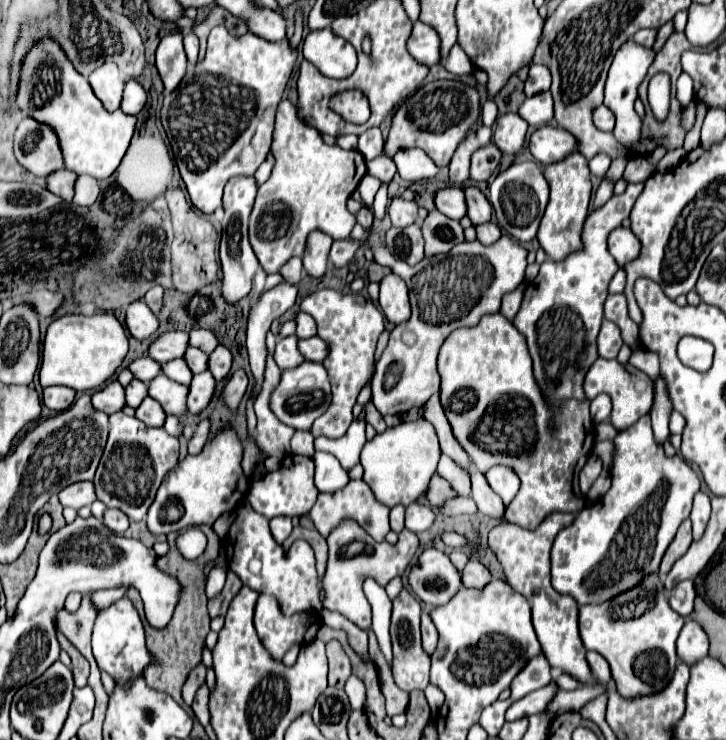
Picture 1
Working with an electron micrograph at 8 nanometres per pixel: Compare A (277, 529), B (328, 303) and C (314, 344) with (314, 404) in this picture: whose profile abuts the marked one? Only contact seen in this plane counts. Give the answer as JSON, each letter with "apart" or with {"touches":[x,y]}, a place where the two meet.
{"A":"apart","B":{"touches":[331,394]},"C":{"touches":[313,360]}}

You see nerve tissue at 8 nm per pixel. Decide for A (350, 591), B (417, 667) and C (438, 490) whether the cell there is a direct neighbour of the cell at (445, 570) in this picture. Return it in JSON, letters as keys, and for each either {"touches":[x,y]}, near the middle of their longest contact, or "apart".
{"A":{"touches":[415,558]},"B":{"touches":[416,597]},"C":"apart"}

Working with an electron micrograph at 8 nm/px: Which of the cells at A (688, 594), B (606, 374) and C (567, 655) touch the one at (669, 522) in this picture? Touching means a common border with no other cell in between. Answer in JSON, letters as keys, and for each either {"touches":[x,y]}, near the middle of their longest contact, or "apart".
{"A":"apart","B":{"touches":[634,422]},"C":{"touches":[550,565]}}

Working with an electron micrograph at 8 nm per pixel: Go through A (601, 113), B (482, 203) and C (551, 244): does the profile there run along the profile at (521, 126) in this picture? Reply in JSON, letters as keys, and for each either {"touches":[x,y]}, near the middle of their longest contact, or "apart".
{"A":"apart","B":"apart","C":"apart"}

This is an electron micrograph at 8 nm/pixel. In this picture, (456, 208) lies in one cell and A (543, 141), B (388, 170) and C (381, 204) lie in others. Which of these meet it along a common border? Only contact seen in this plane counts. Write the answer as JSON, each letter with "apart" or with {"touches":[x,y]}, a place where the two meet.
{"A":"apart","B":"apart","C":"apart"}

